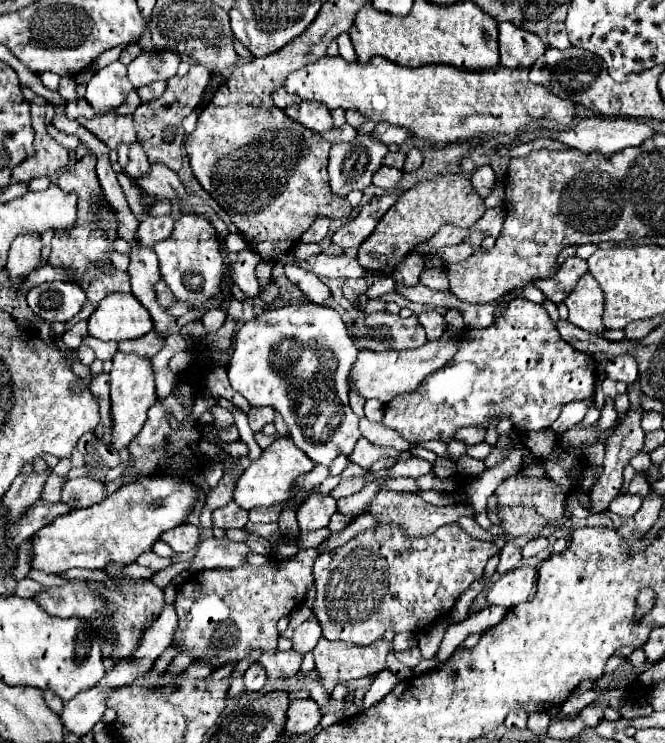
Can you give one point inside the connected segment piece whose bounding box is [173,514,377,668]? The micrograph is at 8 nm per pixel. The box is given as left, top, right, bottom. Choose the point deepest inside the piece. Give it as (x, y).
(224, 615)

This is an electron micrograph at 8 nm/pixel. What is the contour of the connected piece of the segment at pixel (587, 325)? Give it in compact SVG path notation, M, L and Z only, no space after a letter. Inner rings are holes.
M581 278L577 288L567 296L565 306L569 308L569 322L591 332L603 332L603 292L593 278Z

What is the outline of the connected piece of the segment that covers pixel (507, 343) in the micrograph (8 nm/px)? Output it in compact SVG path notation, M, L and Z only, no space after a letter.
M515 298L507 304L503 314L489 328L469 328L459 340L455 358L423 380L413 394L393 398L385 406L383 424L397 430L409 444L427 440L453 440L453 434L463 426L489 428L495 418L511 418L517 432L533 432L549 428L565 404L583 400L595 394L595 360L585 352L577 352L557 332L547 310L541 304L525 298Z

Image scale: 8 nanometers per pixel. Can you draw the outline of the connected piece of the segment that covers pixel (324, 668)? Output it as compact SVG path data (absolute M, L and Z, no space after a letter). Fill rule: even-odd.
M321 638L317 648L313 650L315 670L319 674L319 682L325 688L325 692L331 694L333 688L341 682L375 676L385 668L385 656L389 654L389 650L391 650L391 642L387 642L383 638L371 642L369 646L355 646L355 644L349 644L349 642L331 642L331 640Z

